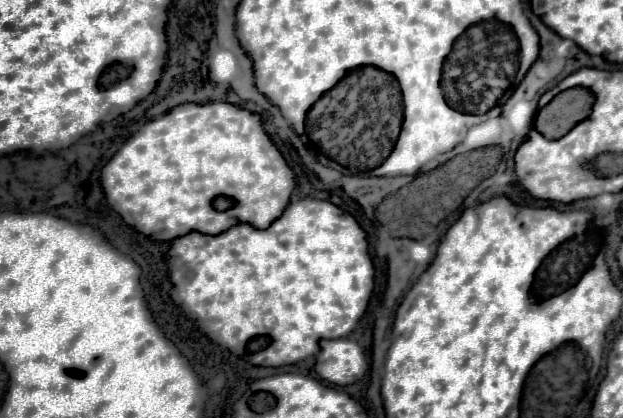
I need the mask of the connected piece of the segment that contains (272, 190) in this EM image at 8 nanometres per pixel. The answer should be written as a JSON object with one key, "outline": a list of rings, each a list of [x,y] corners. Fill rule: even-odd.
{"outline":[[[208,102],[180,104],[168,114],[144,124],[104,166],[102,188],[108,204],[128,226],[154,240],[168,242],[192,230],[216,236],[240,222],[260,230],[268,228],[286,210],[296,188],[296,176],[266,134],[260,114],[228,102]]]}

